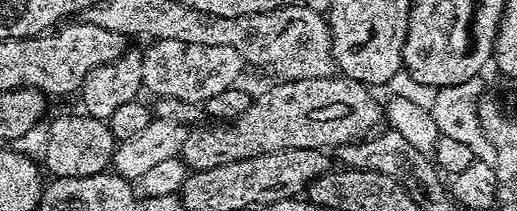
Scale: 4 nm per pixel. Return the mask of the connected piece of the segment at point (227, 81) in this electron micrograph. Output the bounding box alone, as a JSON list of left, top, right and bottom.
[141,40,246,106]

